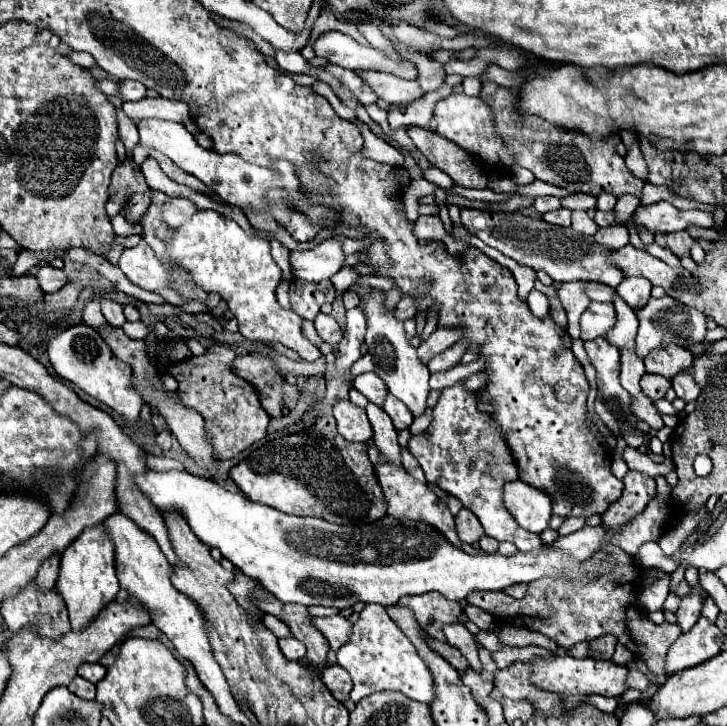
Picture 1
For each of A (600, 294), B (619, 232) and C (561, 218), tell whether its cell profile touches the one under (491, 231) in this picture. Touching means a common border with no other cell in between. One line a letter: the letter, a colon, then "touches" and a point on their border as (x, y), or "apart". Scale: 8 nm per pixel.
A: touches (600, 282)
B: touches (601, 245)
C: touches (554, 224)

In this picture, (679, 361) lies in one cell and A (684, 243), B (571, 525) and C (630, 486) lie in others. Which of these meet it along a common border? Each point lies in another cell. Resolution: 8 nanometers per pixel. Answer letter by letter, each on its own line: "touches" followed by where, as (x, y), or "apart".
A: apart
B: apart
C: apart

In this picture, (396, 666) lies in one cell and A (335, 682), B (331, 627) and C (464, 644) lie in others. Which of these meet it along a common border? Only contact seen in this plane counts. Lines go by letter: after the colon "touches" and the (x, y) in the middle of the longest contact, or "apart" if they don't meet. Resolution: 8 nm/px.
A: touches (349, 676)
B: touches (347, 639)
C: apart

